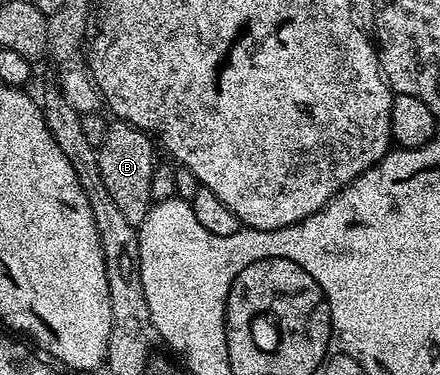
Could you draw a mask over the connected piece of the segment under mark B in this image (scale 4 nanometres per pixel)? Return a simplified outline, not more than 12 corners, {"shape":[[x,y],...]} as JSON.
{"shape":[[125,123],[97,150],[108,194],[145,221],[156,166],[151,138]]}

